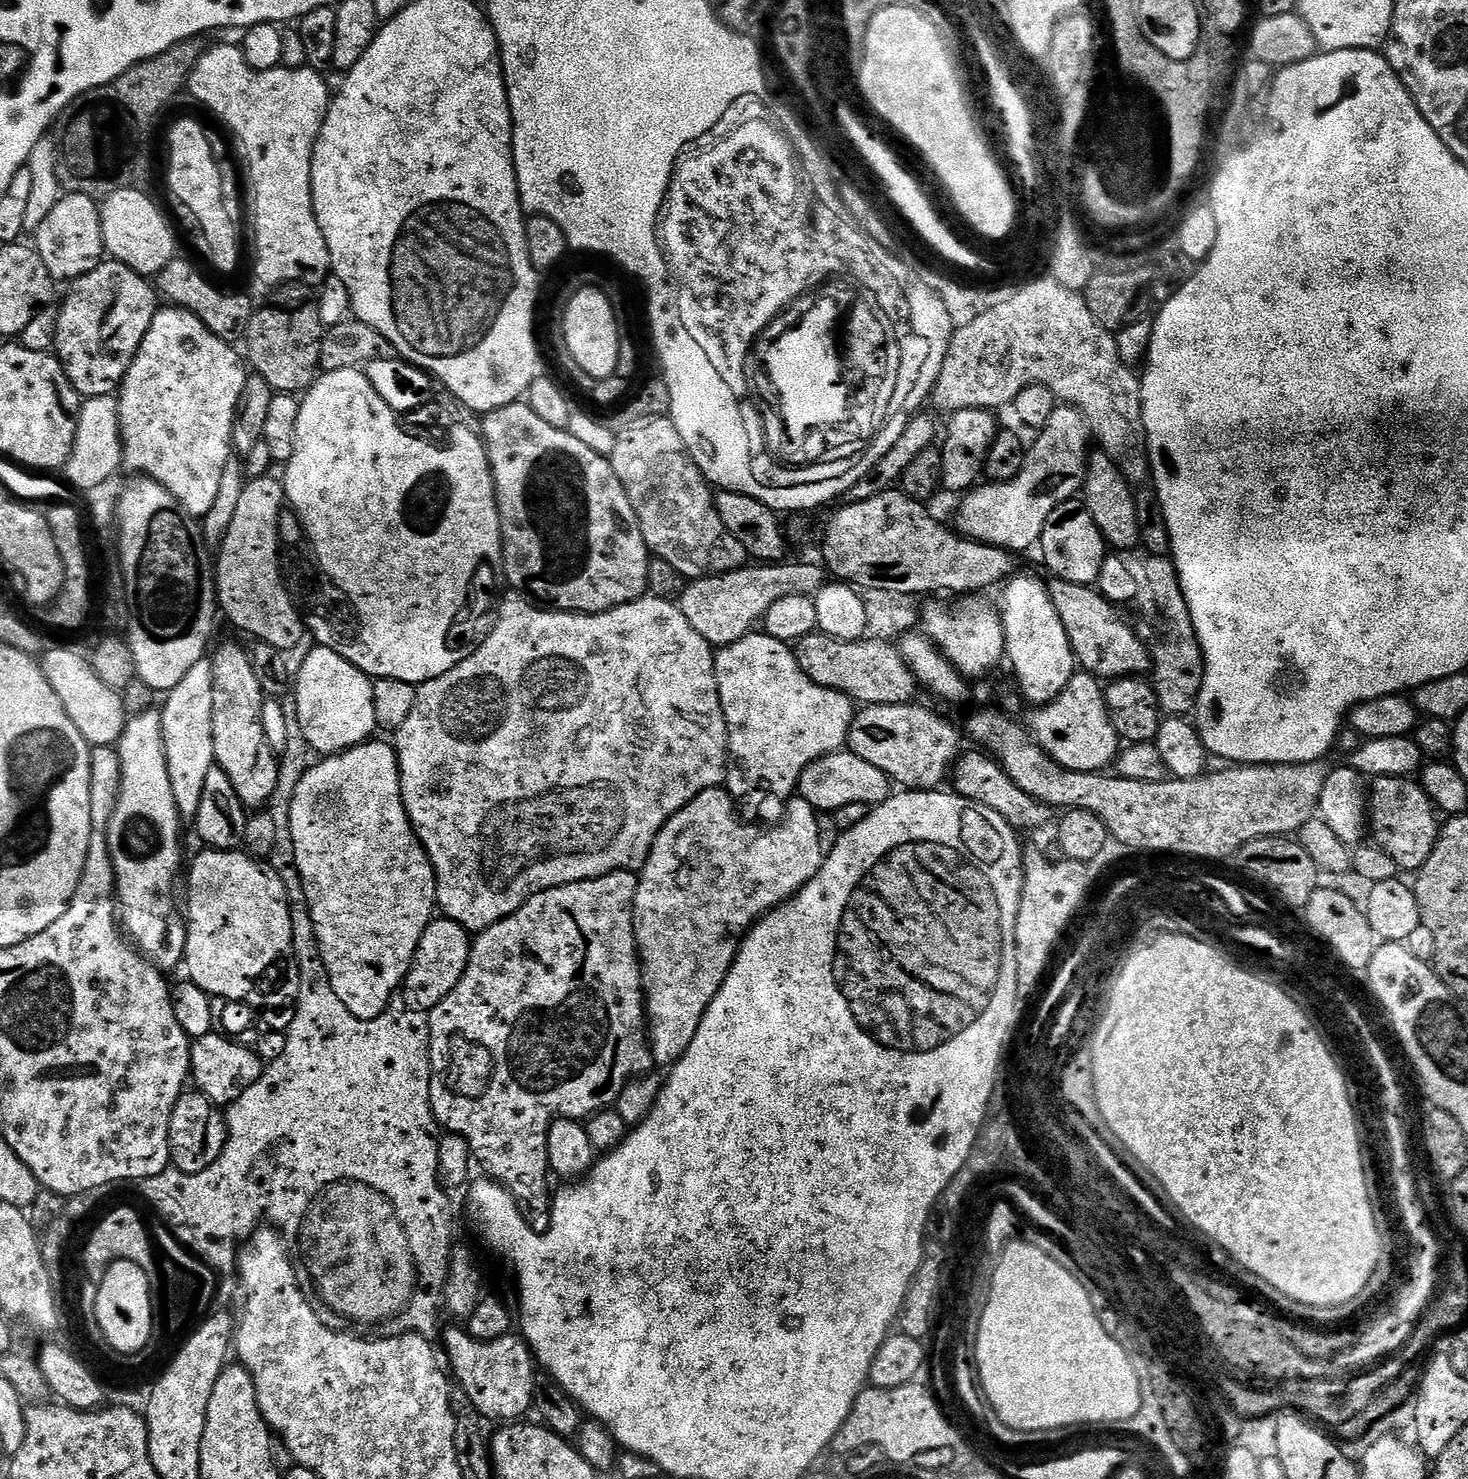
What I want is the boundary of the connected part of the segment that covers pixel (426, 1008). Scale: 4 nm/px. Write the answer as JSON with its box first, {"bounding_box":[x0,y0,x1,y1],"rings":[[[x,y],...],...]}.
{"bounding_box":[402,918,472,1014],"rings":[[[447,918],[433,919],[426,926],[422,938],[418,942],[418,950],[414,954],[412,963],[408,966],[408,973],[404,975],[402,998],[408,1008],[425,1014],[432,1011],[462,978],[468,965],[468,955],[472,949],[472,940],[462,925]]]}

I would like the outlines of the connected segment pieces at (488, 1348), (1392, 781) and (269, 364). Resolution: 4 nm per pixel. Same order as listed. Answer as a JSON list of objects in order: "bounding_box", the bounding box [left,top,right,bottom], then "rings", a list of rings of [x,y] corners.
[{"bounding_box":[442,1327,538,1422],"rings":[[[463,1327],[443,1329],[442,1339],[444,1338],[444,1352],[448,1355],[447,1367],[452,1367],[451,1375],[456,1375],[455,1383],[459,1388],[469,1395],[470,1402],[474,1404],[477,1410],[484,1417],[485,1421],[504,1420],[500,1422],[516,1422],[524,1416],[534,1404],[534,1397],[538,1391],[536,1384],[537,1365],[534,1363],[532,1352],[529,1351],[528,1345],[524,1343],[519,1335],[509,1334],[498,1338],[492,1343],[481,1343],[480,1340],[469,1336]]]},{"bounding_box":[1368,776,1441,874],"rings":[[[1378,776],[1371,781],[1368,802],[1370,836],[1374,843],[1400,867],[1401,873],[1415,874],[1430,858],[1440,836],[1441,821],[1436,820],[1438,809],[1424,788],[1406,776]]]},{"bounding_box":[246,306,326,394],"rings":[[[308,306],[308,308],[257,307],[252,313],[252,321],[248,324],[246,333],[246,341],[248,340],[247,363],[255,375],[266,378],[266,382],[270,382],[273,393],[303,394],[312,387],[312,383],[317,380],[318,373],[321,371],[320,355],[325,333],[326,329],[318,318],[318,310],[315,306]]]}]

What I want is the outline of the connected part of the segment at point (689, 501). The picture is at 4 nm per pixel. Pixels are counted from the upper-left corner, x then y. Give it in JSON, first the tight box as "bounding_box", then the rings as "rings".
{"bounding_box":[610,416,750,578],"rings":[[[655,416],[649,420],[624,424],[621,429],[616,432],[614,450],[610,457],[612,469],[614,474],[618,474],[618,482],[622,482],[630,498],[630,506],[634,506],[634,514],[638,514],[638,526],[649,553],[676,566],[685,578],[733,572],[735,568],[745,567],[747,560],[744,559],[749,559],[750,554],[744,549],[744,543],[730,534],[730,530],[726,530],[722,518],[718,518],[714,489],[698,470],[692,455],[684,449],[682,434],[678,434],[672,419],[668,416]]]}

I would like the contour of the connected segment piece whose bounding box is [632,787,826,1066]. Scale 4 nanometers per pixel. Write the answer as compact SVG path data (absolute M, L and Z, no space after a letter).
M723 787L711 788L698 794L685 808L678 810L678 814L671 816L666 822L666 826L662 826L658 838L652 844L648 861L638 872L632 917L634 918L636 947L640 954L640 983L644 985L646 1031L652 1049L652 1059L657 1065L671 1066L684 1057L684 1051L690 1046L690 1042L694 1042L694 1034L698 1034L698 1026L702 1022L710 1002L714 1002L714 994L718 994L722 982L726 982L726 974L738 954L744 935L752 929L753 924L767 912L772 911L779 904L786 903L797 892L801 892L824 864L826 853L822 850L822 842L818 838L818 822L816 821L818 813L810 806L810 802L799 798L789 800L784 809L783 819L775 826L757 826L752 822L743 824L739 815L741 816L741 813L738 811L736 801Z

